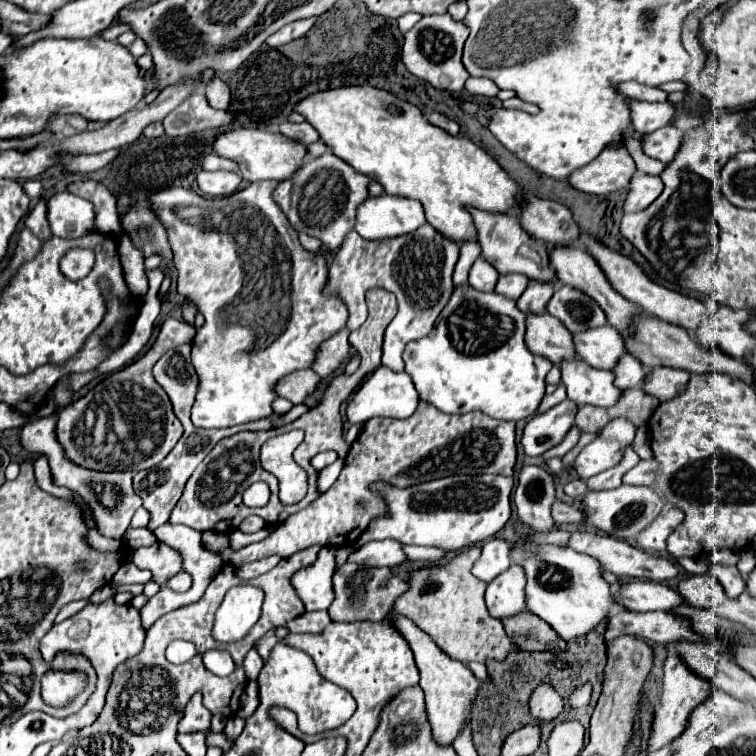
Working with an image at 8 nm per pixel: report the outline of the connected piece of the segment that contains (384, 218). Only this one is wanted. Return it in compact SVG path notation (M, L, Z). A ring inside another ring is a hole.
M395 195L367 197L357 207L355 231L369 241L381 241L387 237L397 237L413 233L425 223L425 213L419 201Z

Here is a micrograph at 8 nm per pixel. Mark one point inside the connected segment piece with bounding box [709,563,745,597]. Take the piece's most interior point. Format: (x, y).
(730, 578)

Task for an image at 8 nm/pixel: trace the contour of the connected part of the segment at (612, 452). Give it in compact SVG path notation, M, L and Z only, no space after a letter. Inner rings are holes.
M611 419L601 435L591 441L575 459L575 471L581 479L599 475L601 471L617 465L621 461L623 449L633 443L637 427L629 419Z

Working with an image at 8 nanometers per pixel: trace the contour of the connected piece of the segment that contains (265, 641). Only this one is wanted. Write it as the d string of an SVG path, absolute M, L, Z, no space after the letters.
M269 631L265 637L261 637L261 639L255 643L255 647L257 647L257 651L259 651L261 659L263 659L263 661L267 661L267 659L269 659L269 655L271 655L271 649L275 647L275 633L273 633L273 631Z

